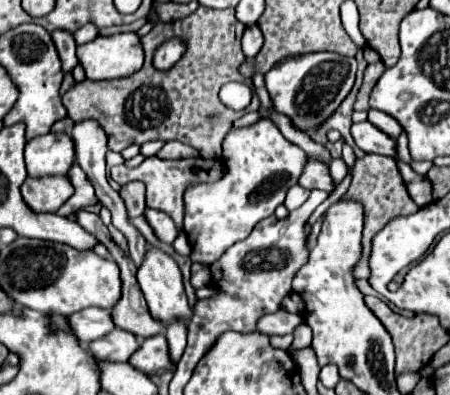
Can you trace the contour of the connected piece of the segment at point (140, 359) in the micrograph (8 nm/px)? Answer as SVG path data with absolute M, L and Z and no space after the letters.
M163 335L149 337L141 343L141 347L131 355L129 363L137 367L143 373L153 373L159 369L169 369L169 349L167 349L167 339Z

